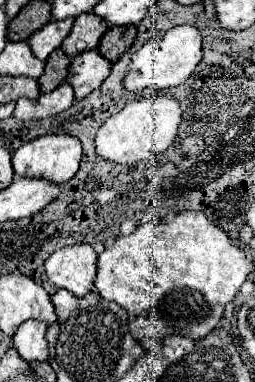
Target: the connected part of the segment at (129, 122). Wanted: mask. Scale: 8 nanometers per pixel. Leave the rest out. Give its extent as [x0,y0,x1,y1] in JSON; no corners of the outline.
[94,96,182,166]

